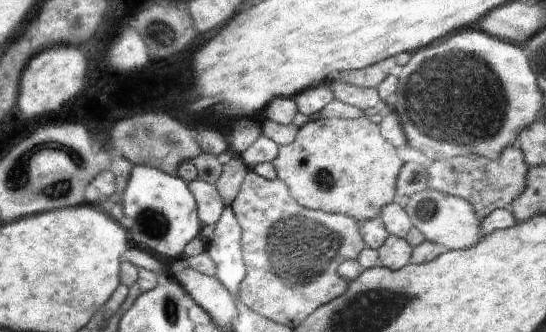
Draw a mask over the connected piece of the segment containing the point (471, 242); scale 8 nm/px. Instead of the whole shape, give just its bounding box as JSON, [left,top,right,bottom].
[405,188,486,249]

